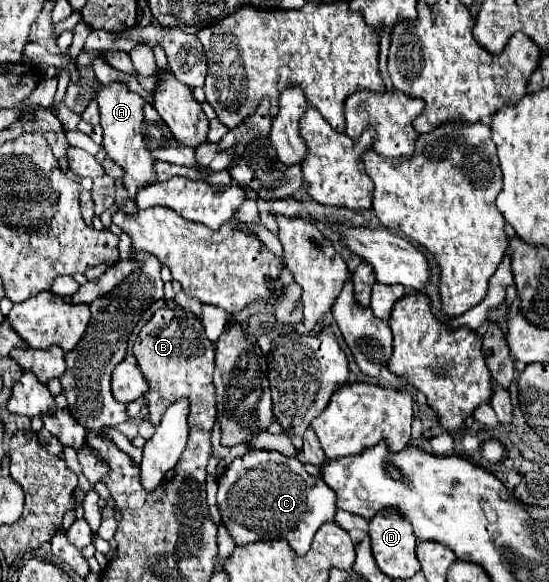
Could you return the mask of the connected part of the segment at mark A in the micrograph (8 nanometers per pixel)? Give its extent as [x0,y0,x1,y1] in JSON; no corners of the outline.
[95,81,155,199]

